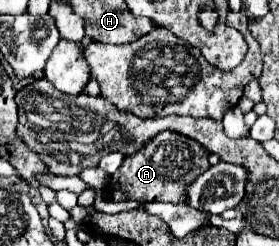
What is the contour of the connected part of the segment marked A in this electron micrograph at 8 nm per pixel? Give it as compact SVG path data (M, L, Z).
M160 132L154 136L144 148L136 154L126 156L120 170L110 176L106 188L102 190L114 202L122 200L142 200L142 202L172 202L172 204L186 204L184 190L188 190L188 182L194 182L204 170L208 170L208 150L200 146L192 138L184 138L176 132Z

